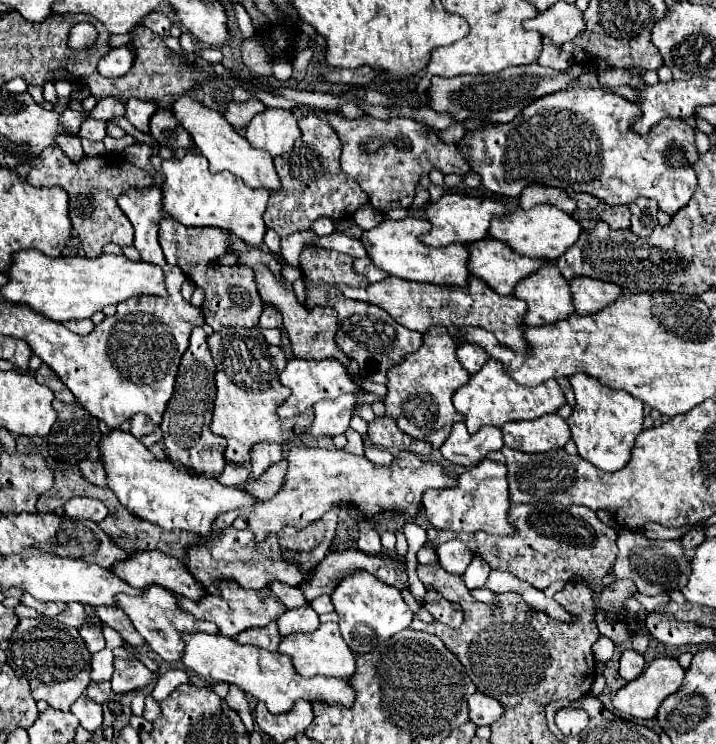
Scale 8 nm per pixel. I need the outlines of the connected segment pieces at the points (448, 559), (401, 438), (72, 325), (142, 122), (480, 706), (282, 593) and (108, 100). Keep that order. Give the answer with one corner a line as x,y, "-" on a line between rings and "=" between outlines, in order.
452,539
448,543
438,545
436,549
440,565
448,571
448,573
458,573
462,575
468,567
468,563
472,561
474,553
468,549
468,545
464,545
460,539
=
376,417
372,423
368,423
368,435
374,441
374,445
392,449
392,451
410,451
416,455
430,455
432,445
412,439
410,435
404,435
394,423
394,419
388,417
=
78,319
78,321
64,321
64,327
76,335
88,335
94,329
92,319
=
128,99
126,101
126,119
142,133
148,133
148,121
156,111
156,103
142,101
142,99
=
474,693
472,697
468,697
468,707
470,707
470,719
478,727
480,725
492,725
504,713
502,703
484,695
484,693
=
270,583
268,589
288,607
288,609
294,609
294,607
302,607
306,605
306,599
302,595
302,591
298,587
282,587
284,583
=
104,97
98,101
96,109
92,111
94,117
106,117
106,119
112,119
112,117
118,117
118,115
124,115
124,107
120,105
118,99
112,99
112,97

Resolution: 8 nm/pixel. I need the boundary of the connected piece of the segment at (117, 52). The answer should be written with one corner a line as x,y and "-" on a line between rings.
124,45
124,47
112,49
108,55
104,55
98,63
98,71
104,77
122,77
132,67
132,61
134,61
134,53
130,47

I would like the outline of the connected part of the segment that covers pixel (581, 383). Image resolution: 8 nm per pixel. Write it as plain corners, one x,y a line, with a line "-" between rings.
584,373
570,375
568,379
576,395
576,407
568,417
568,425
578,447
578,455
602,471
622,469
630,459
634,439
642,431
644,403
624,391
608,389

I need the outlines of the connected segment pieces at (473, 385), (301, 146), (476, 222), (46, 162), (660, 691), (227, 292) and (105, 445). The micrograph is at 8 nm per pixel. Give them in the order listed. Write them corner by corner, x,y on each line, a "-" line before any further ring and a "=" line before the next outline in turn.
488,359
482,371
474,373
470,381
454,393
452,401
456,411
460,411
466,417
464,423
470,433
476,433
484,425
502,427
508,421
524,421
524,419
536,419
548,413
556,413
566,403
564,393
556,381
542,383
540,387
534,387
534,389
520,387
504,373
500,361
492,361
492,359
=
310,115
300,119
300,129
302,137
294,143
292,151
274,157
274,165
282,181
282,191
270,193
264,221
266,227
274,231
266,231
264,243
276,255
280,251
280,237
310,229
318,217
328,217
320,215
320,207
332,207
332,217
336,219
350,219
350,215
354,215
356,209
368,201
368,195
360,189
360,185
356,185
350,175
344,175
340,167
340,145
332,145
332,127
=
446,191
436,203
426,203
424,207
426,219
432,223
432,229
420,237
424,245
430,247
444,247
450,243
472,243
486,237
490,219
498,213
502,213
502,205
494,199
480,199
480,197
466,197
460,193
=
60,147
44,149
32,163
32,169
26,177
30,185
52,187
60,185
70,195
70,219
72,227
82,241
82,249
86,257
96,259
102,253
106,243
118,243
120,247
134,243
134,231
128,217
118,207
118,197
124,195
132,187
140,189
152,186
152,177
142,169
134,167
120,155
116,155
116,163
110,157
82,157
82,161
74,163
66,157
=
656,657
646,669
644,673
636,679
636,681
630,681
626,683
616,695
614,695
614,707
626,715
632,715
632,717
640,717
640,719
650,719
656,715
660,703
676,693
680,689
680,683
684,681
684,675
686,675
686,669
678,663
678,659
672,659
672,657
=
164,217
160,223
160,245
164,257
170,265
178,265
196,287
204,289
206,299
202,305
202,313
206,323
214,331
220,331
226,325
258,325
258,317
262,313
262,299
256,291
252,269
240,265
218,265
218,259
228,253
228,243
232,243
230,233
220,227
184,227
182,223
176,223
176,219
172,217
=
110,429
98,443
100,463
106,469
108,489
116,493
120,503
140,519
156,523
164,529
186,529
198,535
208,535
214,519
220,513
248,507
256,503
252,495
240,487
224,487
216,479
206,479
188,473
184,467
172,467
170,461
156,461
156,457
132,433

